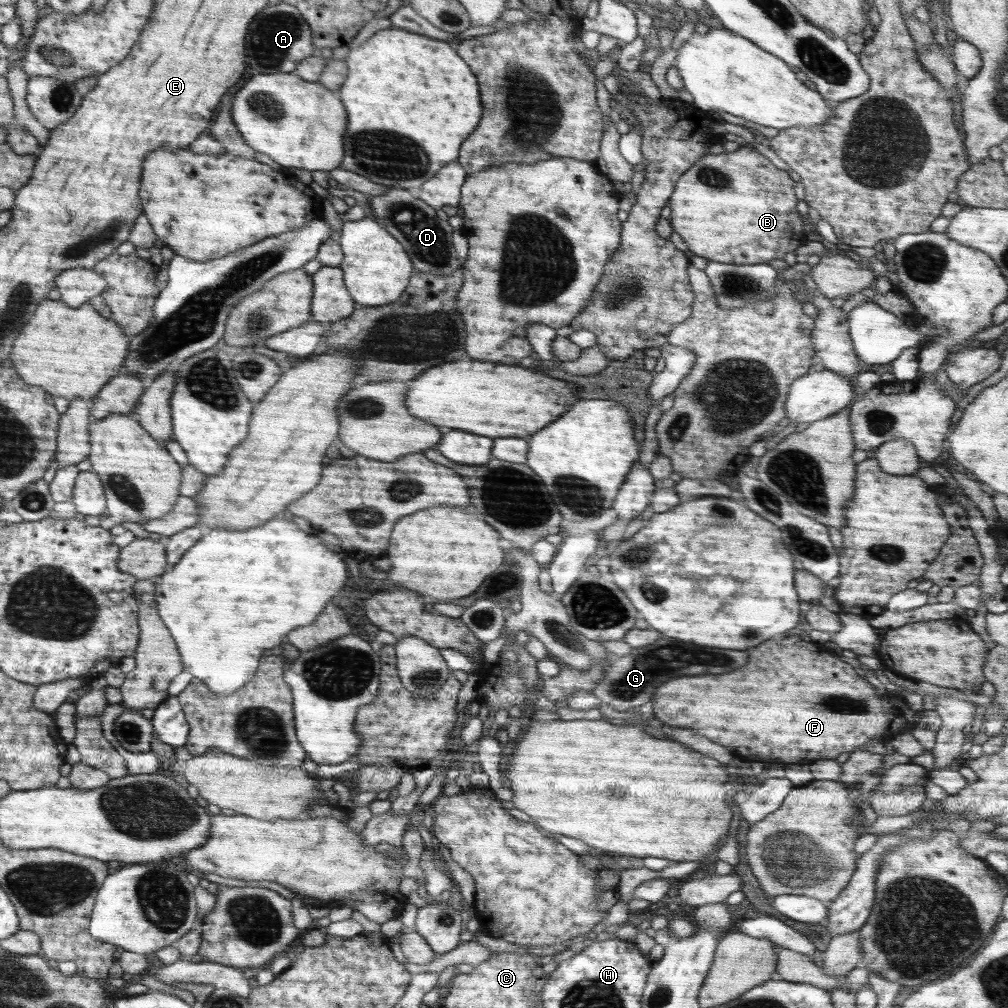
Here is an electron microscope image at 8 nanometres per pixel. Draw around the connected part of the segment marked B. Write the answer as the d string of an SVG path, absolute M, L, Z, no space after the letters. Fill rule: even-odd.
M746 144L734 152L706 153L676 181L668 204L672 210L671 225L688 244L690 255L694 252L708 261L751 265L784 259L788 252L807 242L803 218L796 209L799 188L794 175L790 178L788 171L774 168L768 158Z

